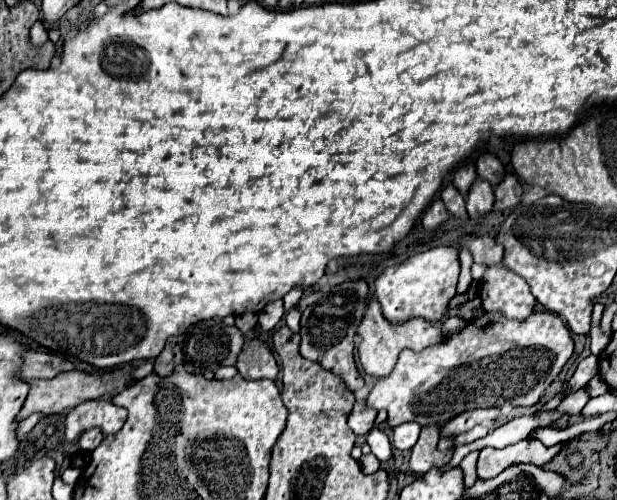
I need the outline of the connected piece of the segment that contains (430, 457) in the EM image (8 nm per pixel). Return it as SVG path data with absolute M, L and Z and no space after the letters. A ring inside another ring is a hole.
M431 425L431 427L423 427L421 431L421 437L417 441L417 445L411 449L411 461L409 461L409 467L413 473L427 473L427 469L431 465L439 465L441 463L447 463L451 459L451 451L445 451L441 453L437 449L437 441L439 441L439 427L437 425Z

